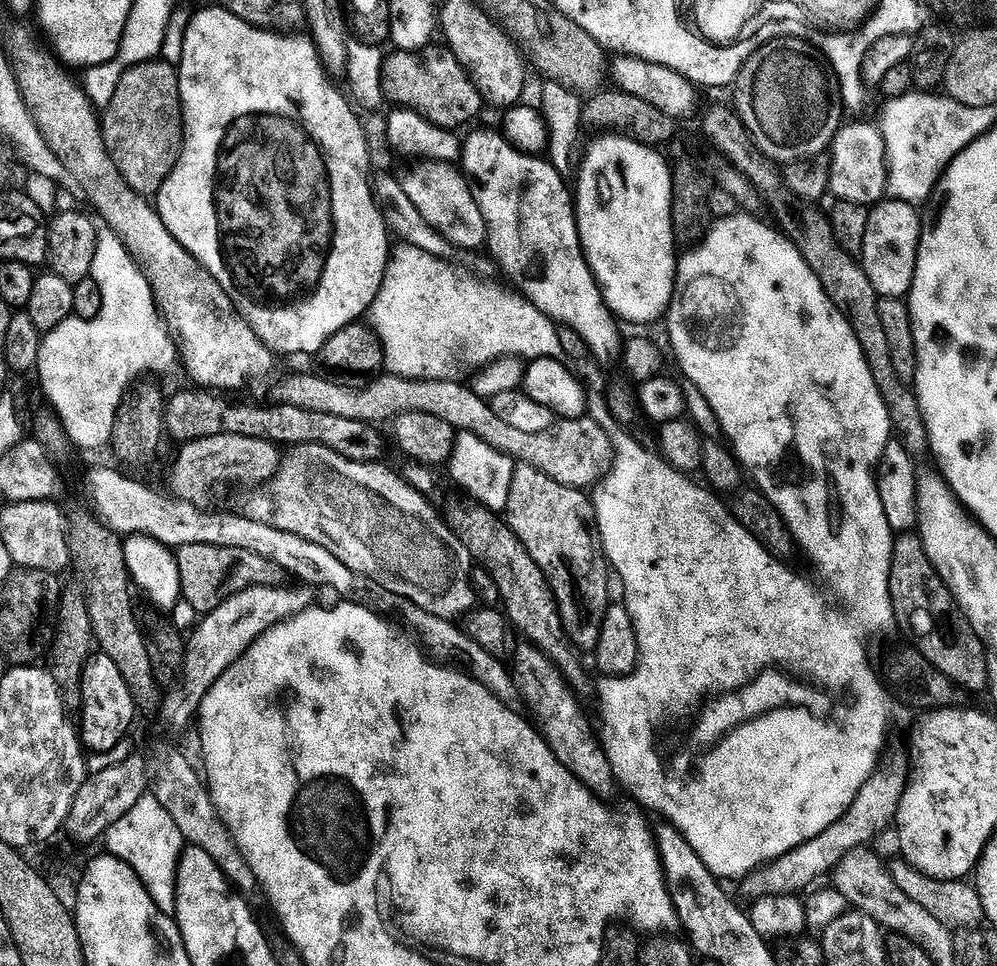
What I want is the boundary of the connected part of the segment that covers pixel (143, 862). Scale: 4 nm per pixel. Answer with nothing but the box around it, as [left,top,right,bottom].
[106,794,186,914]

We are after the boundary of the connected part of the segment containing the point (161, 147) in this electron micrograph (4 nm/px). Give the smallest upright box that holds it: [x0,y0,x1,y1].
[100,58,184,197]

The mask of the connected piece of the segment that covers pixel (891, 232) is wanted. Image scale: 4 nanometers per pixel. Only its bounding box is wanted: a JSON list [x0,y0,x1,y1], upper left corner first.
[862,198,920,297]

